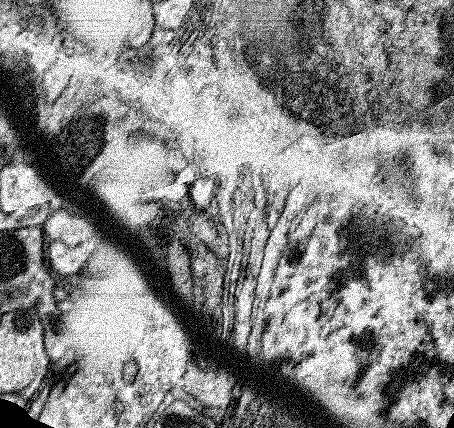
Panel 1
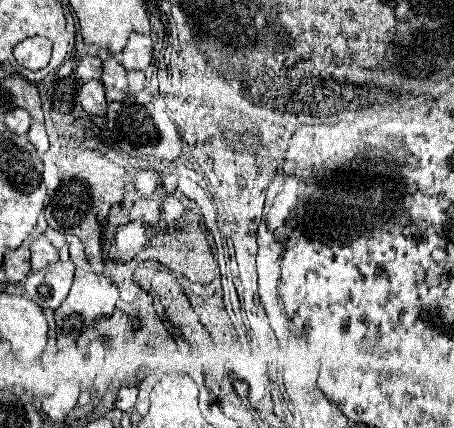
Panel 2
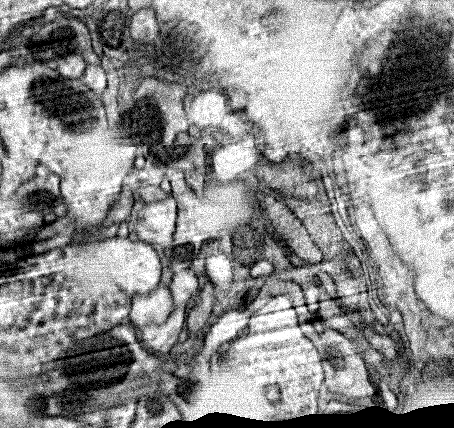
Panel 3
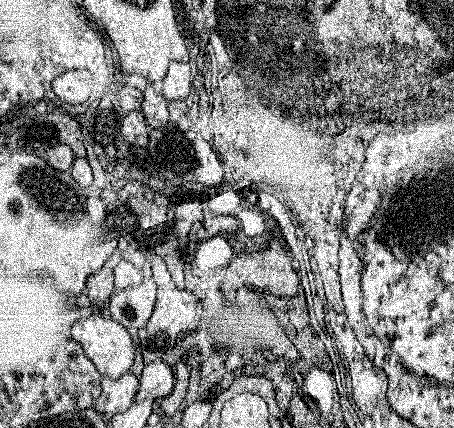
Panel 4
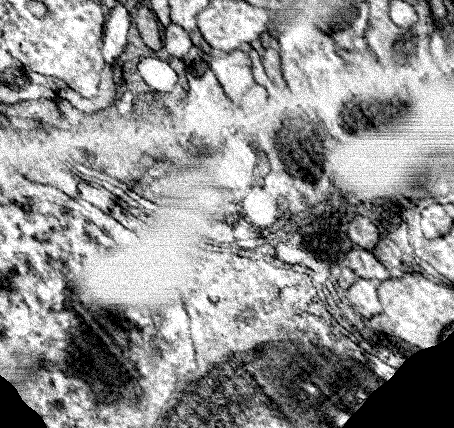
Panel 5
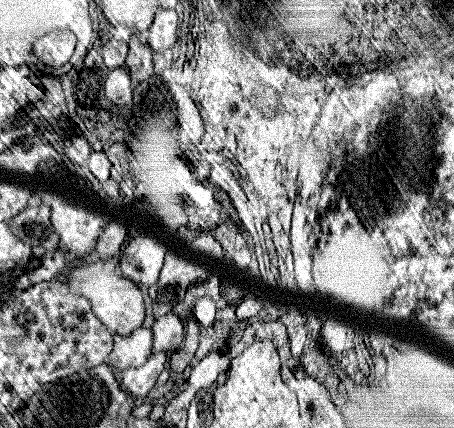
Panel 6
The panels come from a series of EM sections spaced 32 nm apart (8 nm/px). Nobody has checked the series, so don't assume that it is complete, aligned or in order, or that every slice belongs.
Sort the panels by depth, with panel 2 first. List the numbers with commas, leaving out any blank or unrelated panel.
2, 4, 6, 3, 5, 1

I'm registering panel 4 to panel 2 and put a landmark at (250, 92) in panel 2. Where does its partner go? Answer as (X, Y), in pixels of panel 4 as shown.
(291, 117)

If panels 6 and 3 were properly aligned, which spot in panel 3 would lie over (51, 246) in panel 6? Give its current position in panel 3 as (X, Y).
(63, 214)

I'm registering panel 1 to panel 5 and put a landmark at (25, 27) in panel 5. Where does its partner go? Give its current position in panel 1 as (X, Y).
(152, 373)

